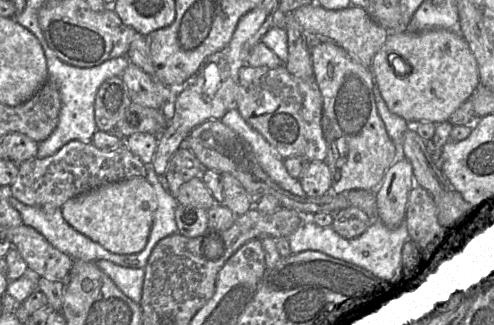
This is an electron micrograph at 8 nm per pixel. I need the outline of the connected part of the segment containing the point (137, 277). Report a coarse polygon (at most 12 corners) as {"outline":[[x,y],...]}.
{"outline":[[95,263],[128,298],[139,304],[145,268]]}

